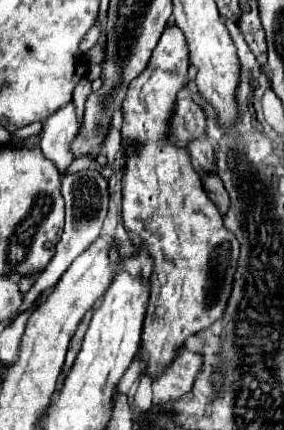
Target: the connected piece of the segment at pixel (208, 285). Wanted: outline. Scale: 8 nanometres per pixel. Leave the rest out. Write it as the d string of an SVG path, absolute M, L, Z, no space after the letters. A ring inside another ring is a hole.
M168 25L150 65L132 81L124 99L122 143L132 143L132 151L122 181L122 219L126 231L140 239L140 249L152 257L150 303L142 327L150 377L160 375L172 363L190 335L220 319L240 253L238 239L224 227L220 211L204 193L188 151L166 139L176 93L188 85L188 63L184 33L176 25ZM134 141L140 141L142 147L134 149Z

